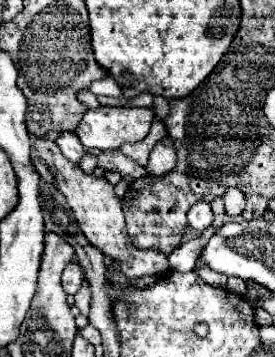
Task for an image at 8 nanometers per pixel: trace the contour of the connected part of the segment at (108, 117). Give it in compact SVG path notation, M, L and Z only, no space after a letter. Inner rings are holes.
M119 106L119 108L97 108L97 110L87 110L83 120L79 122L79 128L75 134L79 136L81 144L85 148L99 148L99 150L119 150L123 142L137 142L143 140L149 134L151 122L155 114L151 108L131 108L131 106Z

